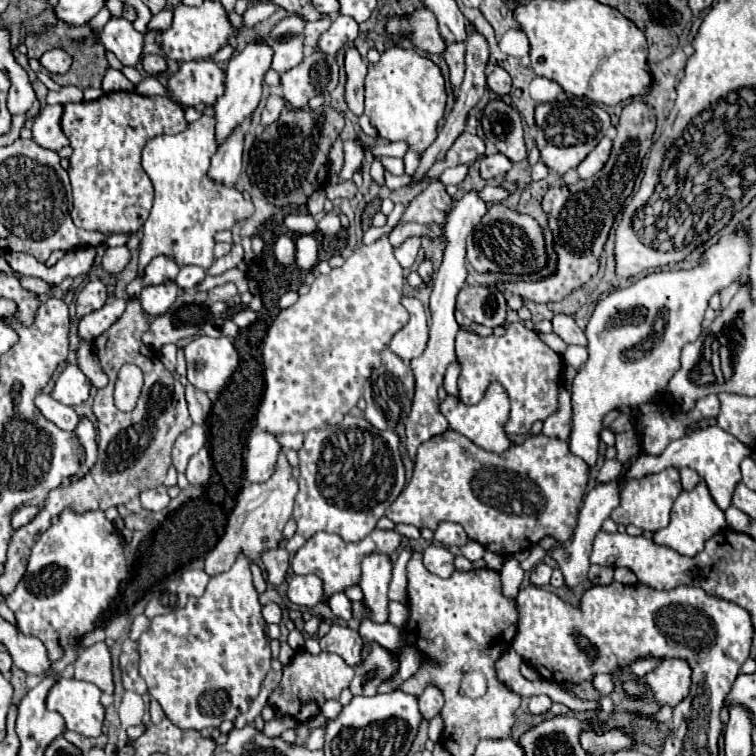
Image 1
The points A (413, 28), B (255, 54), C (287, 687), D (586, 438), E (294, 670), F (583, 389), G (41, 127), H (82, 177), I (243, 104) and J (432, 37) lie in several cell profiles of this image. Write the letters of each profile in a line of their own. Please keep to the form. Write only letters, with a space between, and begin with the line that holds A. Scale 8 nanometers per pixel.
A J
B I
C E
D F
G
H

